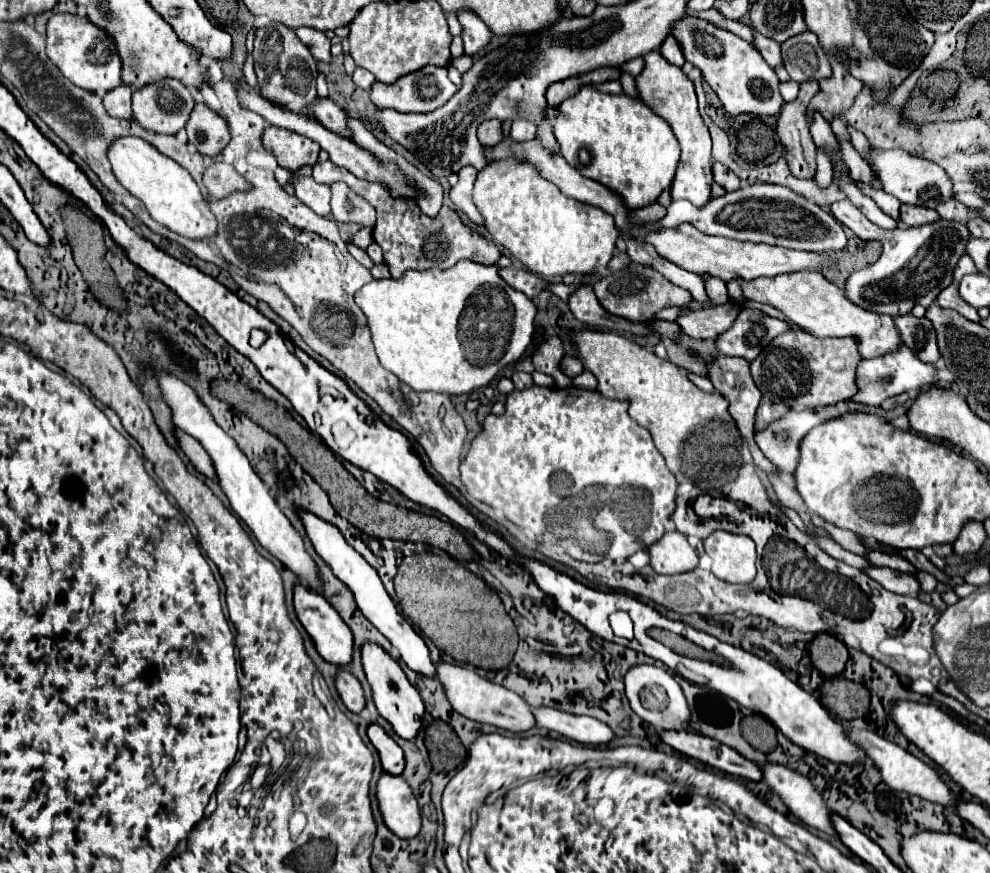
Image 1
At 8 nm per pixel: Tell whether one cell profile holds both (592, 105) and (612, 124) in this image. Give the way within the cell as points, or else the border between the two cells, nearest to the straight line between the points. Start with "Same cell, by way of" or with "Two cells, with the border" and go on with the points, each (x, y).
Same cell, by way of (598, 115), (611, 118)

